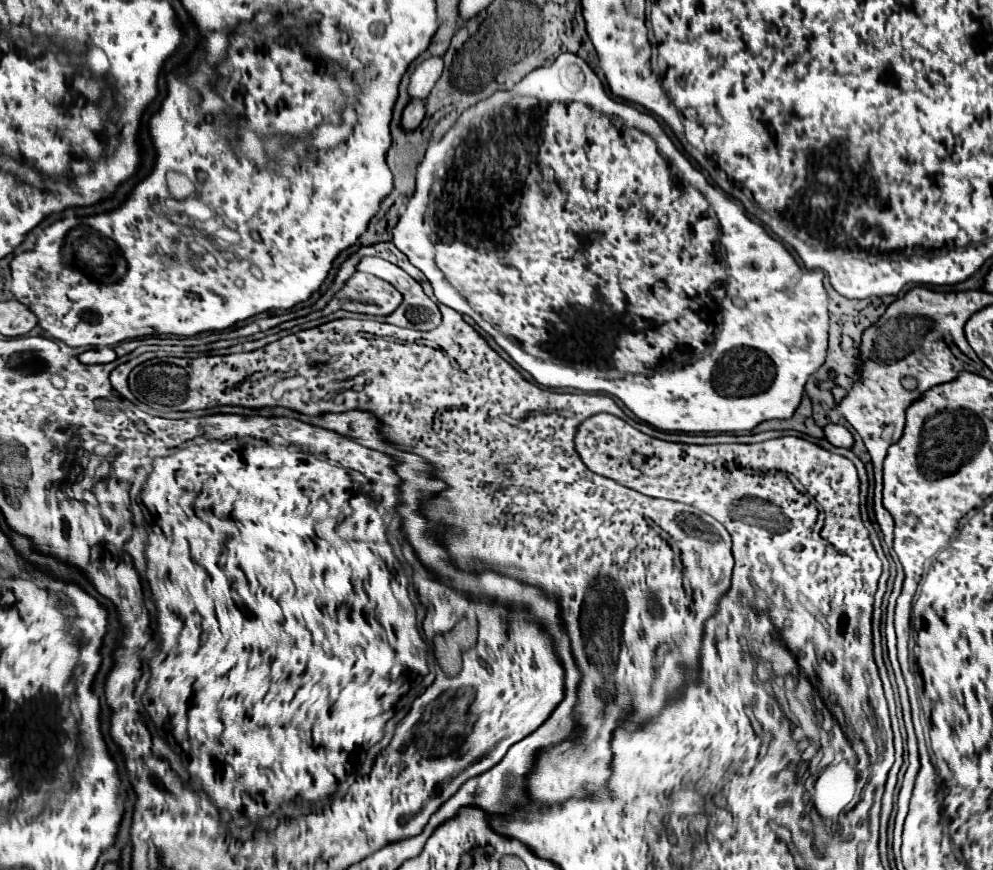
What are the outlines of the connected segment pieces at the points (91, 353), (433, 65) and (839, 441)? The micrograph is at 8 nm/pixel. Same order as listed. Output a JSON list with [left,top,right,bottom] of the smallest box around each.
[[78,348,116,364],[408,58,444,100],[824,424,854,448]]

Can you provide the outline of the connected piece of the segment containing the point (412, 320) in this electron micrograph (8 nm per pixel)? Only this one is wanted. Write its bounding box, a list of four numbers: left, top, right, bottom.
[356,256,440,330]

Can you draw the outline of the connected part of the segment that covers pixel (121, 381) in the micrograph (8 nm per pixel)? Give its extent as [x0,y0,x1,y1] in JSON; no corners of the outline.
[110,364,130,398]

